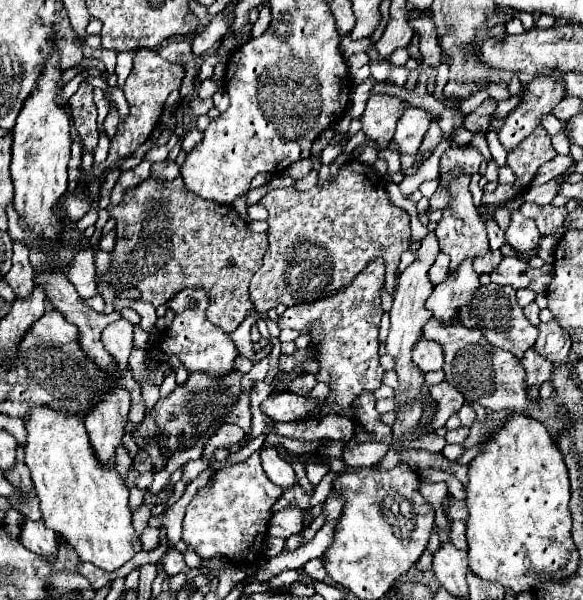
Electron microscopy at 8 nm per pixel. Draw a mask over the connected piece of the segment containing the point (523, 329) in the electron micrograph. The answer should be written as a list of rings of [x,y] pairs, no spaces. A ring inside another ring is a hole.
[[[494,283],[478,289],[478,293],[474,295],[474,301],[466,307],[466,313],[462,313],[462,317],[458,317],[458,321],[466,327],[482,329],[482,333],[490,345],[510,351],[518,361],[522,361],[524,353],[536,343],[536,337],[538,337],[538,329],[534,325],[530,325],[530,321],[526,321],[522,307],[516,303],[516,291],[510,287],[498,289],[498,285],[494,285]]]

